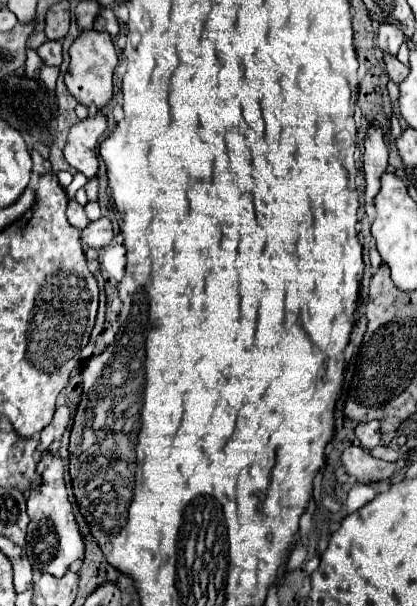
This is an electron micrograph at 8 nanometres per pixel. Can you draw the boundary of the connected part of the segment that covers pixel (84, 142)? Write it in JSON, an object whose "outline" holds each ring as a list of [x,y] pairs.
{"outline":[[[103,113],[87,117],[85,121],[79,121],[69,129],[63,155],[67,163],[75,171],[83,173],[87,179],[93,179],[97,175],[99,167],[97,145],[105,135],[105,129],[107,129],[107,119],[103,117]]]}

